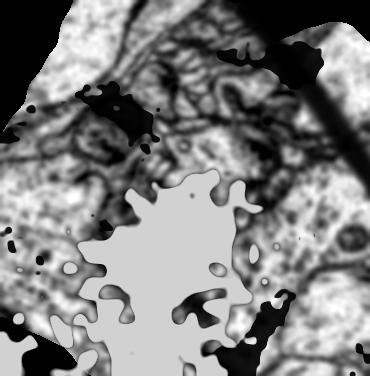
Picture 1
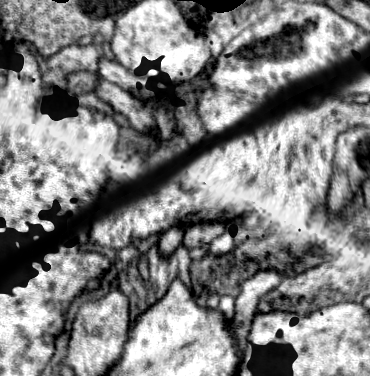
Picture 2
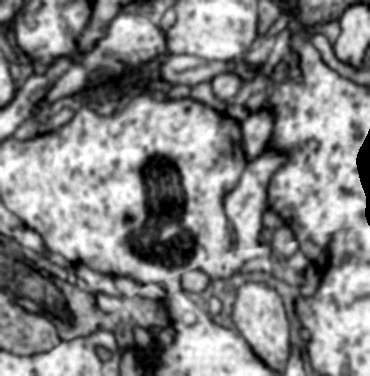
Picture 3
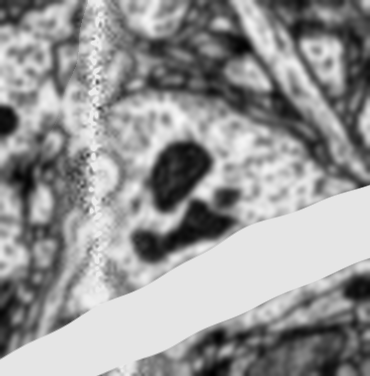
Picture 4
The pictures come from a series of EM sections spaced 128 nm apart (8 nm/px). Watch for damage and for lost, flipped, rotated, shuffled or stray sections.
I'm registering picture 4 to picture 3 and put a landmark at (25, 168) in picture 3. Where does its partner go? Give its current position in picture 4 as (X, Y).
(311, 186)

